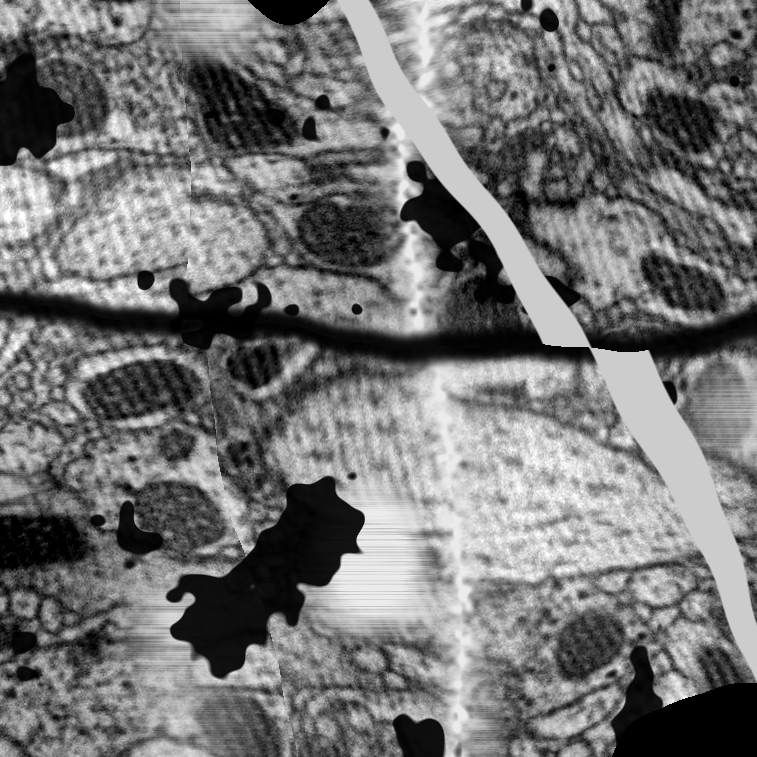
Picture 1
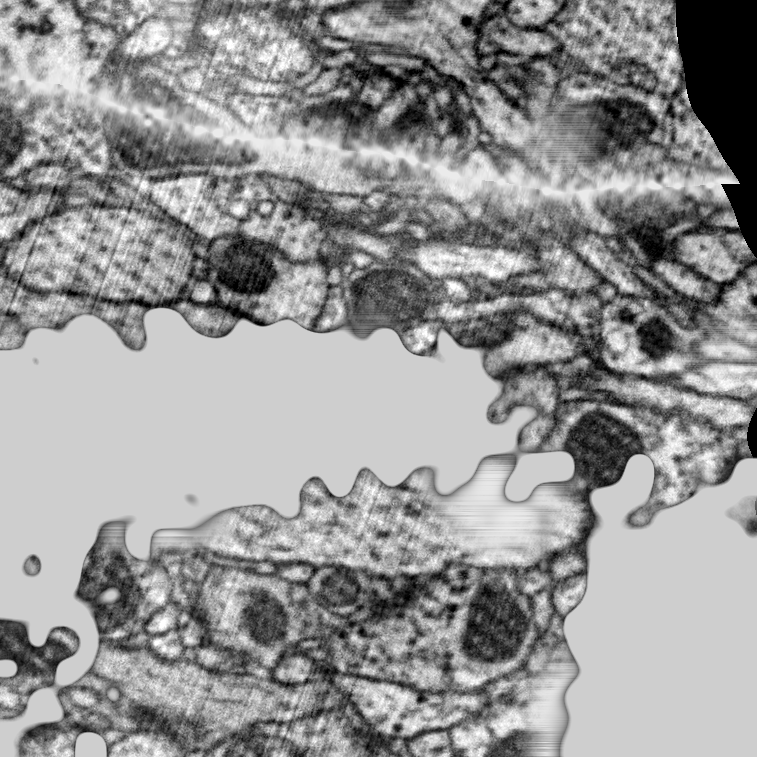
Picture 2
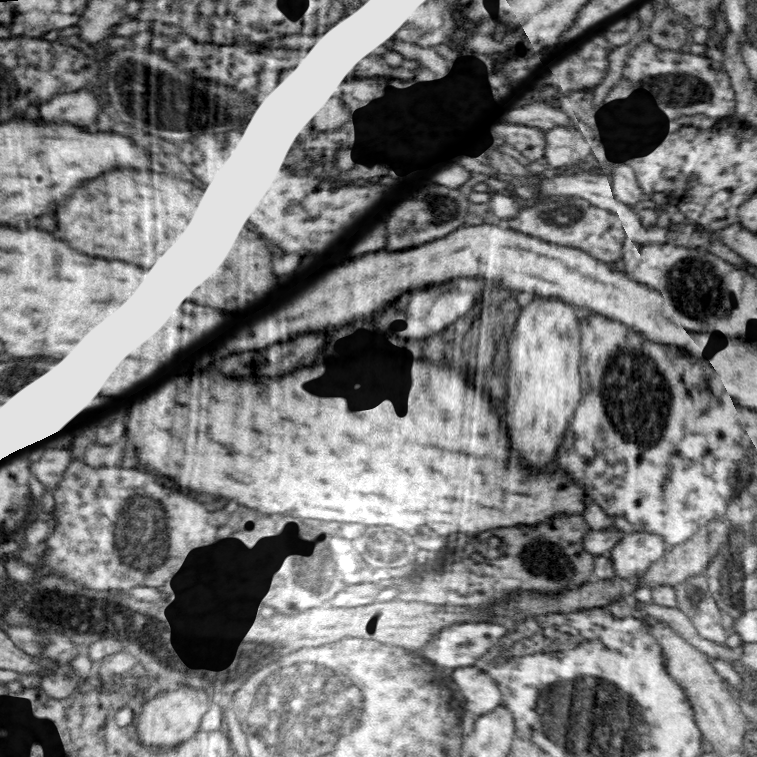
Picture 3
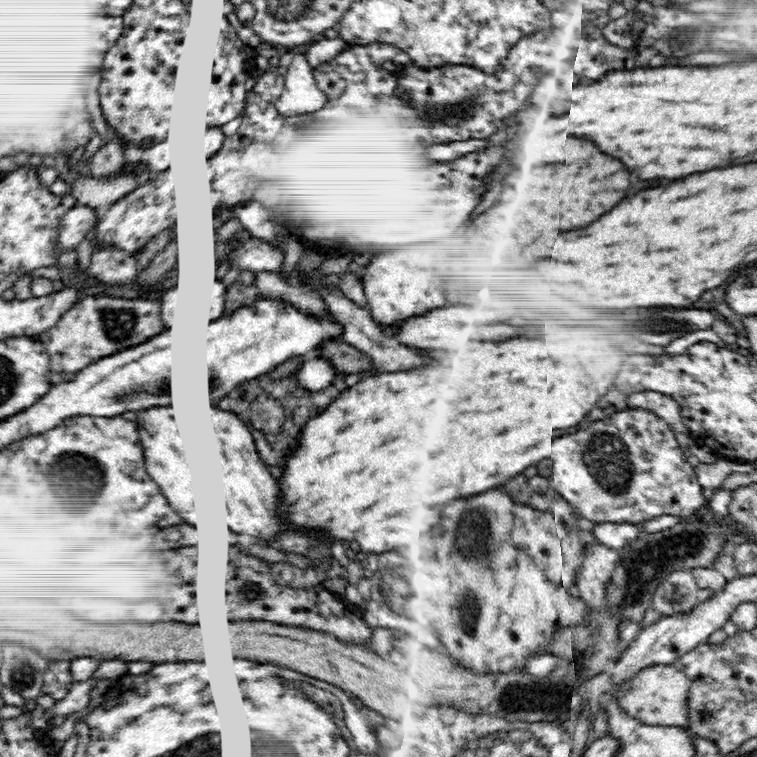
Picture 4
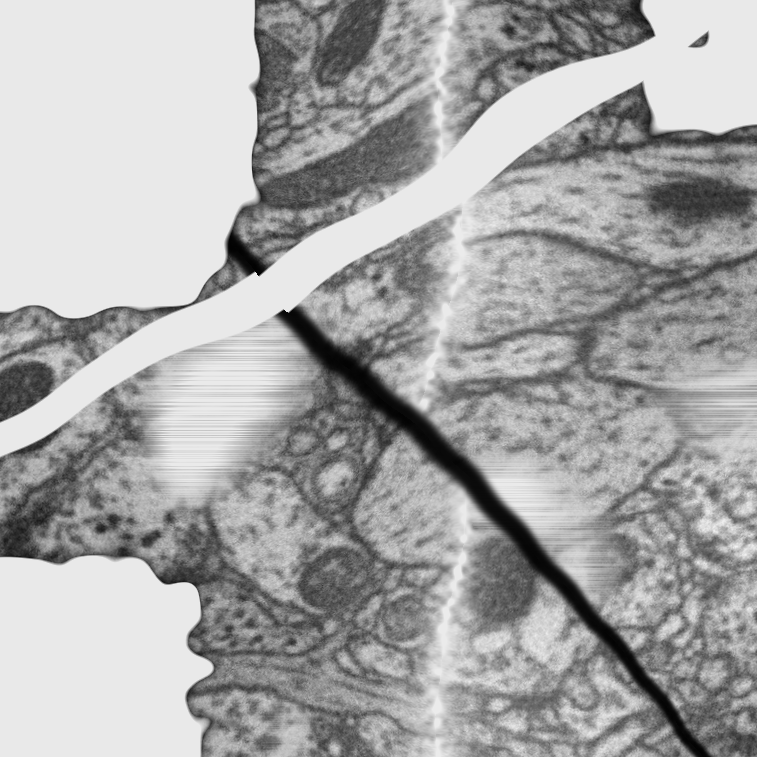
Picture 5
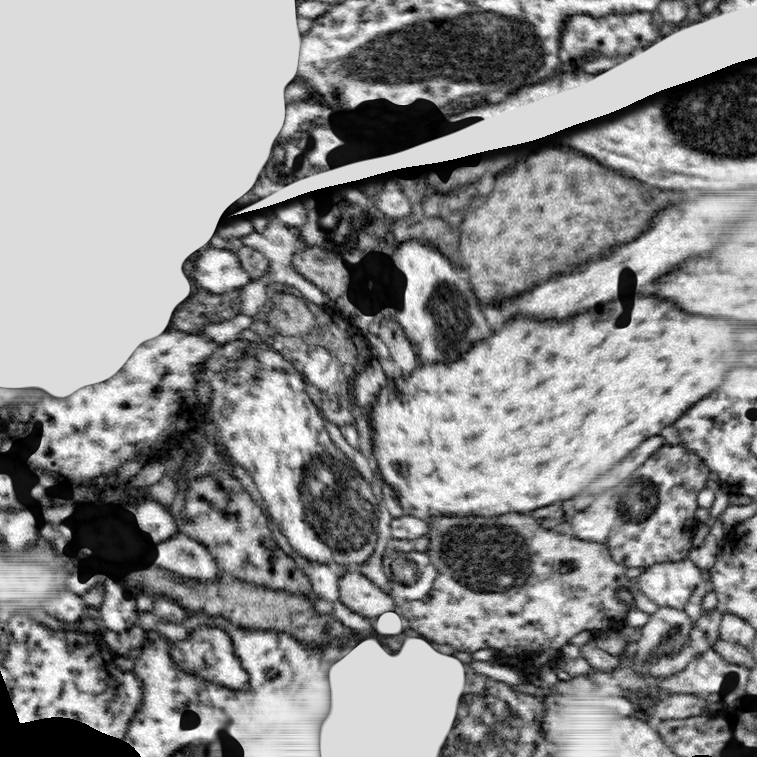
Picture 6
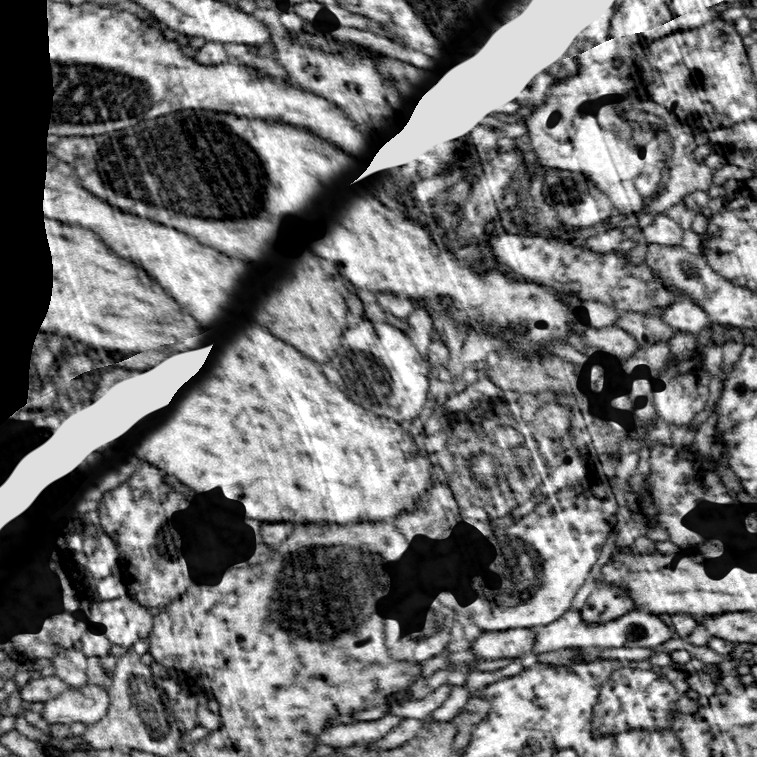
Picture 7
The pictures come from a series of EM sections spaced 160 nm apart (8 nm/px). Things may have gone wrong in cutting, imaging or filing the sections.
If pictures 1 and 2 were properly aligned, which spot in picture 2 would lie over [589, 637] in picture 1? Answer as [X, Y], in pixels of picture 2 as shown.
[487, 643]

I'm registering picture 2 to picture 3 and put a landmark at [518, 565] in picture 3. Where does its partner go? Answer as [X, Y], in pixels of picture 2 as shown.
[472, 603]

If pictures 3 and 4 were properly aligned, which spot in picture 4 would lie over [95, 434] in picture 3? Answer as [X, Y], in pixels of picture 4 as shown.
[624, 380]

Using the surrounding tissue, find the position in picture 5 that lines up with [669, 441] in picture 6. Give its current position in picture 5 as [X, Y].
[642, 503]

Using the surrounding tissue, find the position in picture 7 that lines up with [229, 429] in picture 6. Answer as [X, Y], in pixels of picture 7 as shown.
[606, 539]

